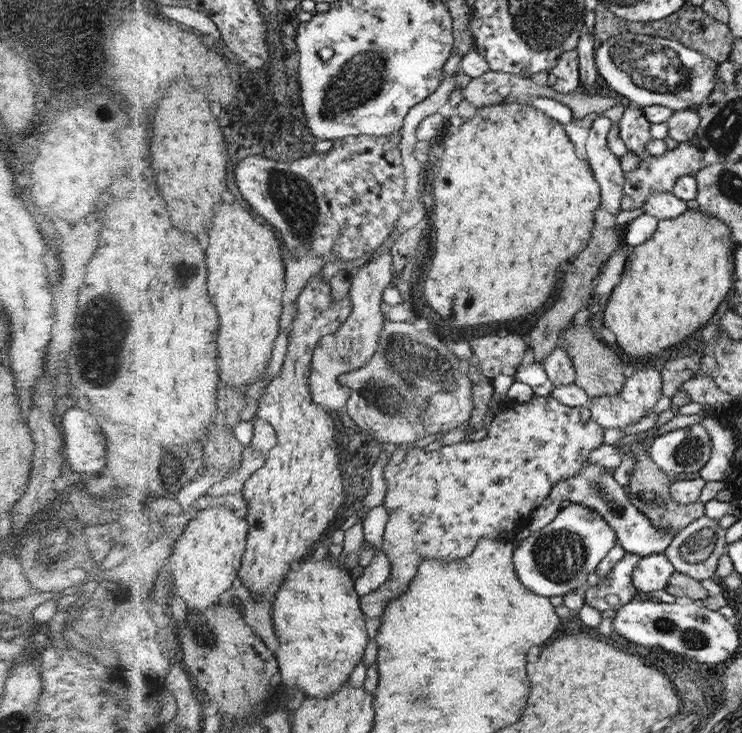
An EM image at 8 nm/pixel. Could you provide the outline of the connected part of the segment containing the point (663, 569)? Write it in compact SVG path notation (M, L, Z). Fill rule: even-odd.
M664 553L643 556L632 572L632 583L640 593L661 591L666 588L675 571L675 565Z

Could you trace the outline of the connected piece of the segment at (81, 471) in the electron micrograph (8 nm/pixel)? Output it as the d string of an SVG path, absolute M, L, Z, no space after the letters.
M71 407L59 419L59 426L63 430L64 454L74 471L74 479L78 482L90 474L100 473L106 467L107 440L92 414Z

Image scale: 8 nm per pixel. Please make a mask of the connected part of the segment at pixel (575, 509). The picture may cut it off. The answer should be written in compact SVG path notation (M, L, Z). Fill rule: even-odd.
M571 505L560 508L556 518L538 532L522 540L515 552L515 570L518 579L530 591L540 596L564 596L579 588L590 572L607 558L608 551L616 546L616 531L592 507Z

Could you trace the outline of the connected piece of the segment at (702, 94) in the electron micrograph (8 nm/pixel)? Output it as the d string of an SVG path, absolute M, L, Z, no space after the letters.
M627 33L622 36L609 38L600 42L594 50L594 61L600 78L613 88L618 94L628 98L636 106L667 106L674 111L684 110L690 106L702 104L714 90L718 80L718 61L700 53L698 49L686 47L680 41L673 41L666 38L654 38L642 34Z

